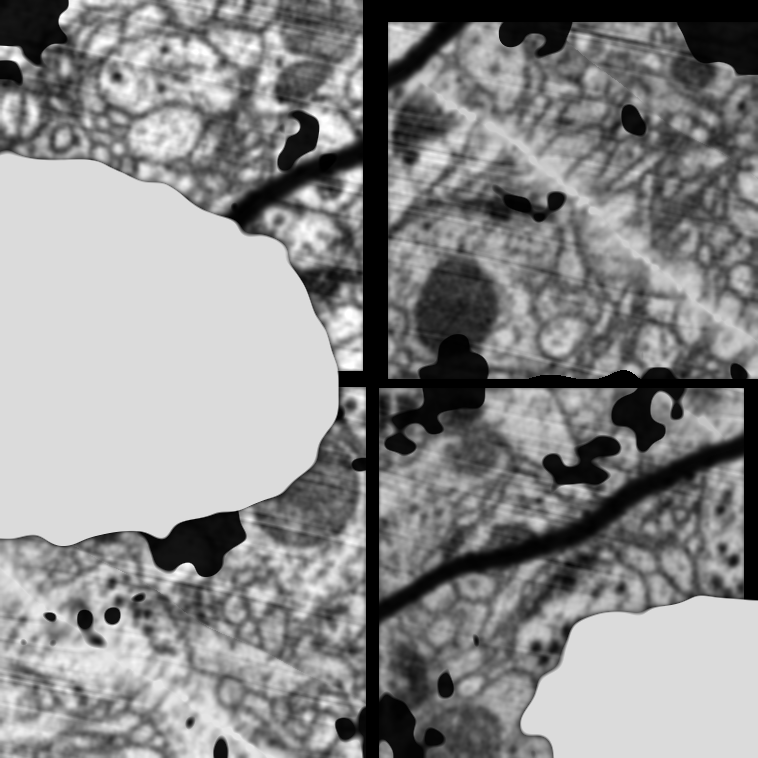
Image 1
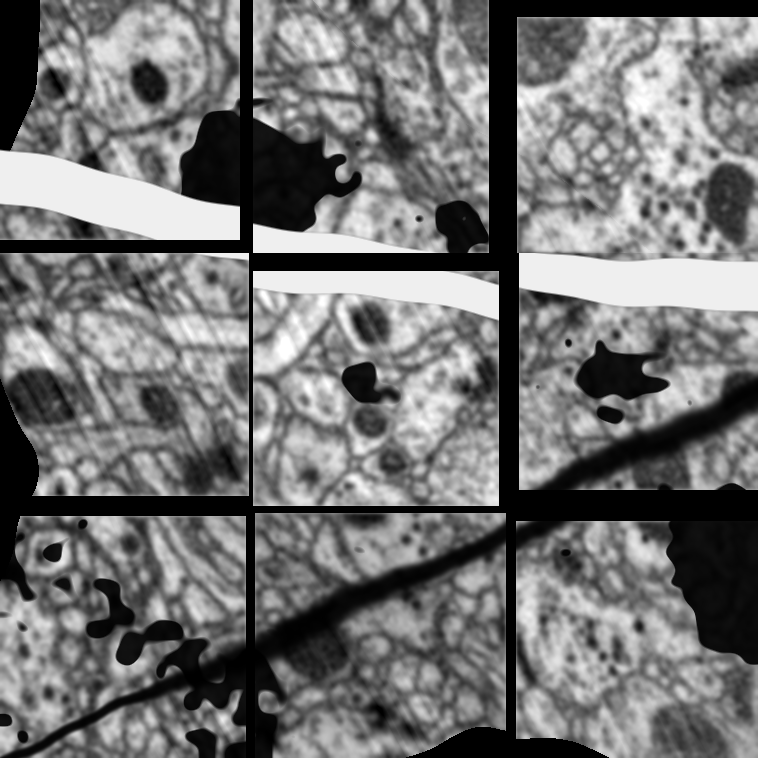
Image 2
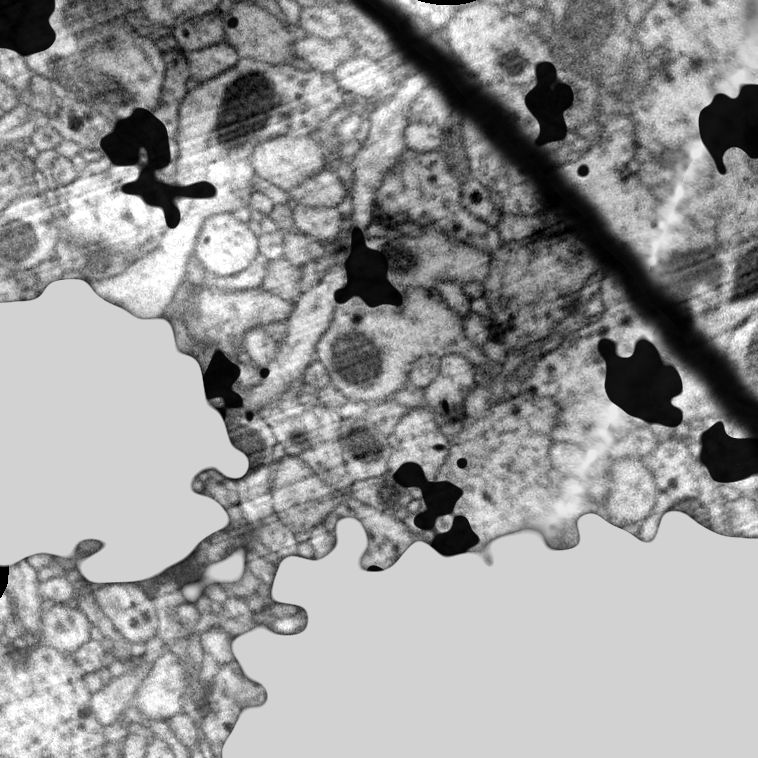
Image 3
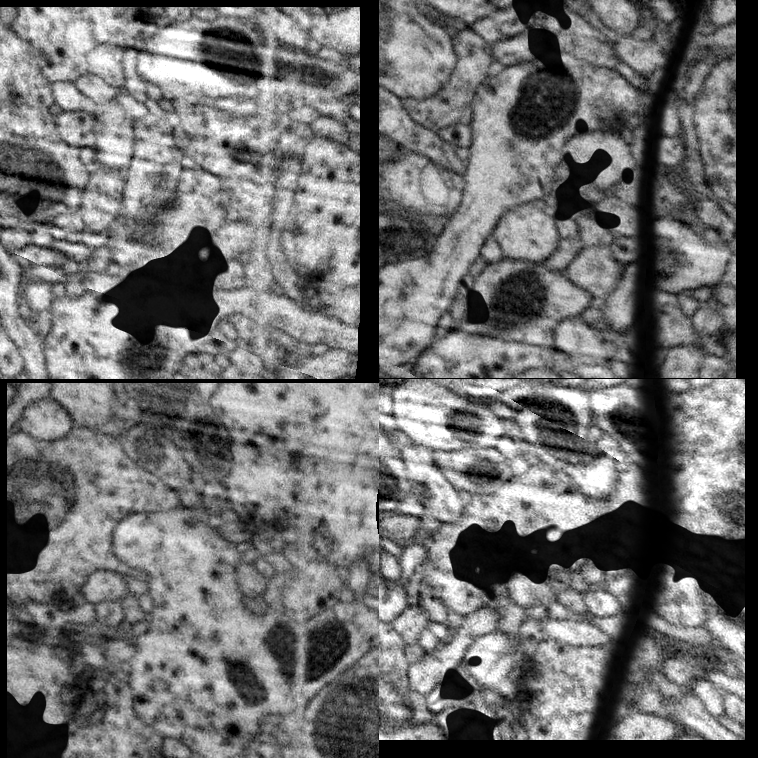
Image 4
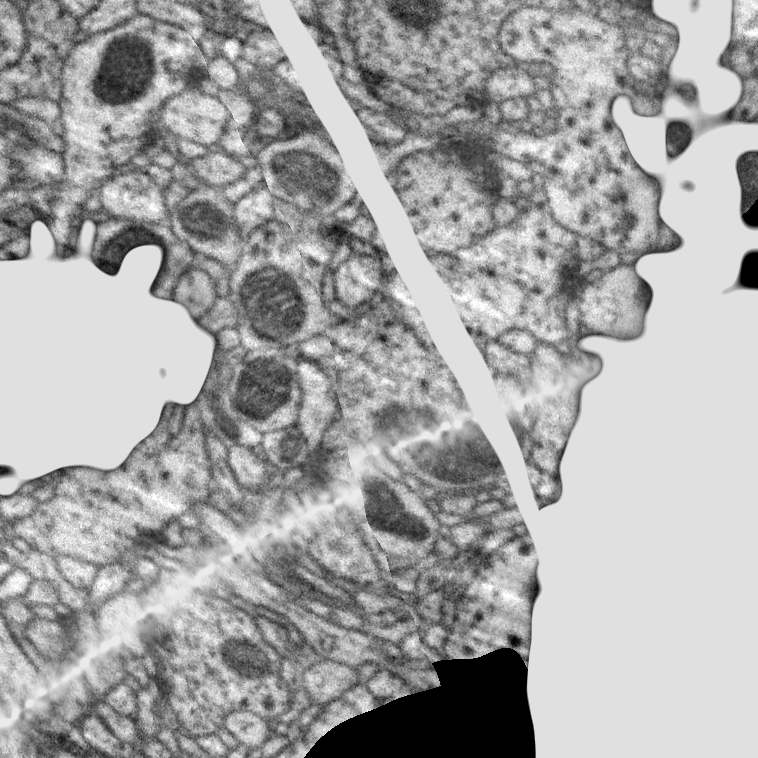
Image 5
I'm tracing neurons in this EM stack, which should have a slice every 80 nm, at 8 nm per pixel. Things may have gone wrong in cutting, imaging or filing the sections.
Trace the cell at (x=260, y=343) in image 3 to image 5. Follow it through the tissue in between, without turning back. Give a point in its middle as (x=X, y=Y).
(x=195, y=294)

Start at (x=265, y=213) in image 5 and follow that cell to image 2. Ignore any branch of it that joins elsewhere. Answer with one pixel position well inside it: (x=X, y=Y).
(x=311, y=308)

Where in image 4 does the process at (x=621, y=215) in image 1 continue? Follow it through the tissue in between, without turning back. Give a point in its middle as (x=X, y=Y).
(x=576, y=633)

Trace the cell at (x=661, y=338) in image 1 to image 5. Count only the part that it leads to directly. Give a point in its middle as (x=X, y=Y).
(x=93, y=730)

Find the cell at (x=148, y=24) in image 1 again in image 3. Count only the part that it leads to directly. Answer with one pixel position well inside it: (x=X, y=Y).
(x=327, y=56)

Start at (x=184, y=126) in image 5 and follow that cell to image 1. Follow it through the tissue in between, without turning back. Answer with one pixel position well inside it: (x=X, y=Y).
(x=171, y=133)

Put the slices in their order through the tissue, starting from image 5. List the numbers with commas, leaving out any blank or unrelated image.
5, 4, 3, 2, 1

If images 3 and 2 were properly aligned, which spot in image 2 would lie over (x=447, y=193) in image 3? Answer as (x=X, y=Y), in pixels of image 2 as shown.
(x=457, y=129)

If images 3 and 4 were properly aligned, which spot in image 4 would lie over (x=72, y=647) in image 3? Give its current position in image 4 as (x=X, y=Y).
(x=380, y=617)

